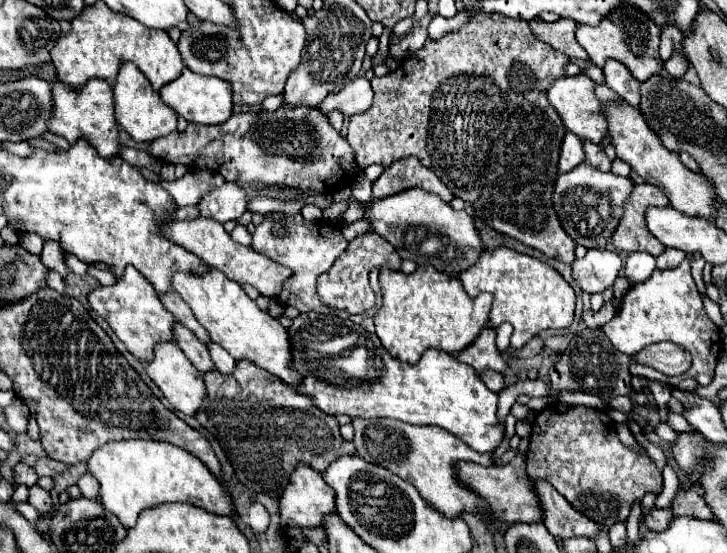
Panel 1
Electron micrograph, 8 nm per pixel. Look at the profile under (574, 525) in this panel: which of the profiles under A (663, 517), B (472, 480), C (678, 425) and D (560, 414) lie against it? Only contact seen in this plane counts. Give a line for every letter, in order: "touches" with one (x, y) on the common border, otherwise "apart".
A: apart
B: touches (539, 500)
C: apart
D: touches (568, 501)

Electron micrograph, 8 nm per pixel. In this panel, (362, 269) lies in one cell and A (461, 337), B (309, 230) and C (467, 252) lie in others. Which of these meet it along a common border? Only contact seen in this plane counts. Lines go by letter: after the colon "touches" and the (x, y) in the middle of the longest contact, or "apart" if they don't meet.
A: touches (390, 269)
B: touches (324, 272)
C: touches (390, 244)

